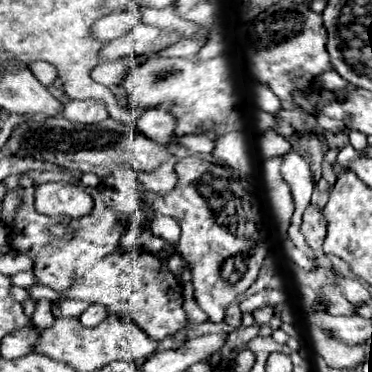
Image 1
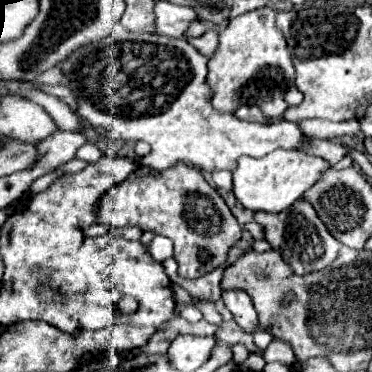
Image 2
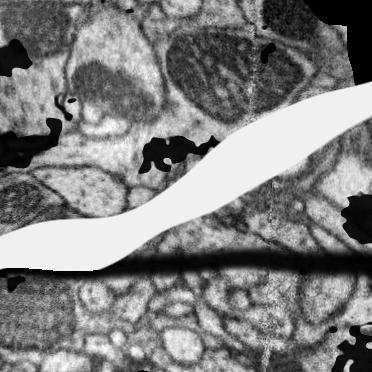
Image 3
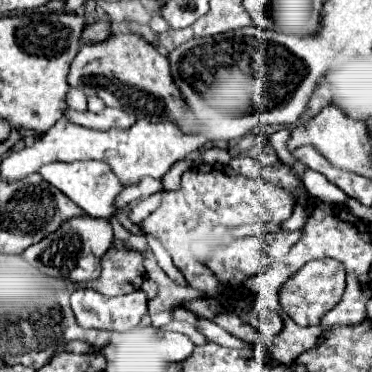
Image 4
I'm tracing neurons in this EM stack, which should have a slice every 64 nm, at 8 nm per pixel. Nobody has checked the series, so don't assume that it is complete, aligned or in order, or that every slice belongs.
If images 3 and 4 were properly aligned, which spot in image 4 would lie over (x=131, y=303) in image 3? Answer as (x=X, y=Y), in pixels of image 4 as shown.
(x=124, y=313)

